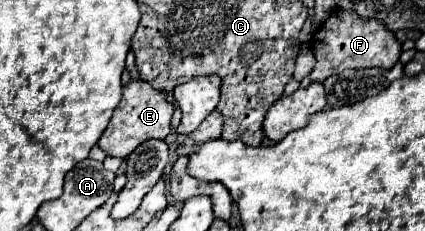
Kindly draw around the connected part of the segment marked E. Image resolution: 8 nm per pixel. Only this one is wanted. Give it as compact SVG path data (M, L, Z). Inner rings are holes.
M130 80L128 84L124 84L122 88L122 100L118 104L118 108L112 114L112 120L108 124L108 128L104 130L104 134L98 140L98 146L108 154L108 156L118 156L118 158L126 158L136 146L140 146L140 142L146 142L150 138L160 138L164 140L172 128L170 128L170 120L172 120L172 104L168 104L166 94L160 90L154 90L150 84L146 84L144 80Z

